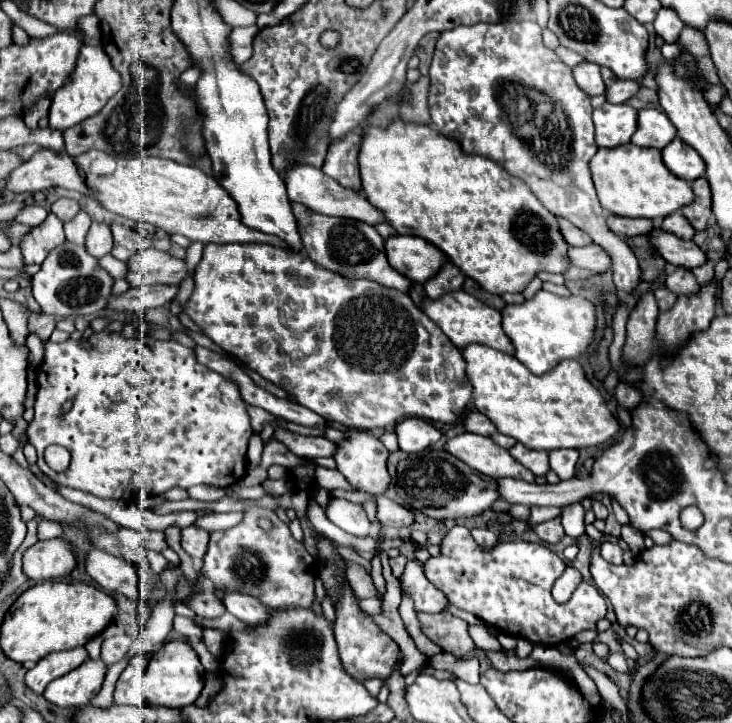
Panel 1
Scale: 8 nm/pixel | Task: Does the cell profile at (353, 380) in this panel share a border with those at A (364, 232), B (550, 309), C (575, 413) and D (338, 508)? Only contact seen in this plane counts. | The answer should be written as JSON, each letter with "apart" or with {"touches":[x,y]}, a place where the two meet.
{"A":{"touches":[352,278]},"B":"apart","C":{"touches":[466,375]},"D":"apart"}

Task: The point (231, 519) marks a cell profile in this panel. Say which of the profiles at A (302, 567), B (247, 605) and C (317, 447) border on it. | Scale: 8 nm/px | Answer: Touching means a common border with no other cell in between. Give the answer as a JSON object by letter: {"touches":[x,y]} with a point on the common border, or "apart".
{"A":{"touches":[230,527]},"B":"apart","C":"apart"}

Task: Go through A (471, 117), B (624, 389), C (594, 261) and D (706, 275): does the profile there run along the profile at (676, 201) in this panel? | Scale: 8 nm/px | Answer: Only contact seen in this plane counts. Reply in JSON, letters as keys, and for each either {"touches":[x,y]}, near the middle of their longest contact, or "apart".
{"A":{"touches":[593,182]},"B":"apart","C":"apart","D":"apart"}

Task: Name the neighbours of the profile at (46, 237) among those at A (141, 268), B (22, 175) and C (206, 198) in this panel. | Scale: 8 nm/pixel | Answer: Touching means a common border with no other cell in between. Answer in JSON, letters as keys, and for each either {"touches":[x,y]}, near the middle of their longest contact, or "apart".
{"A":"apart","B":"apart","C":"apart"}

